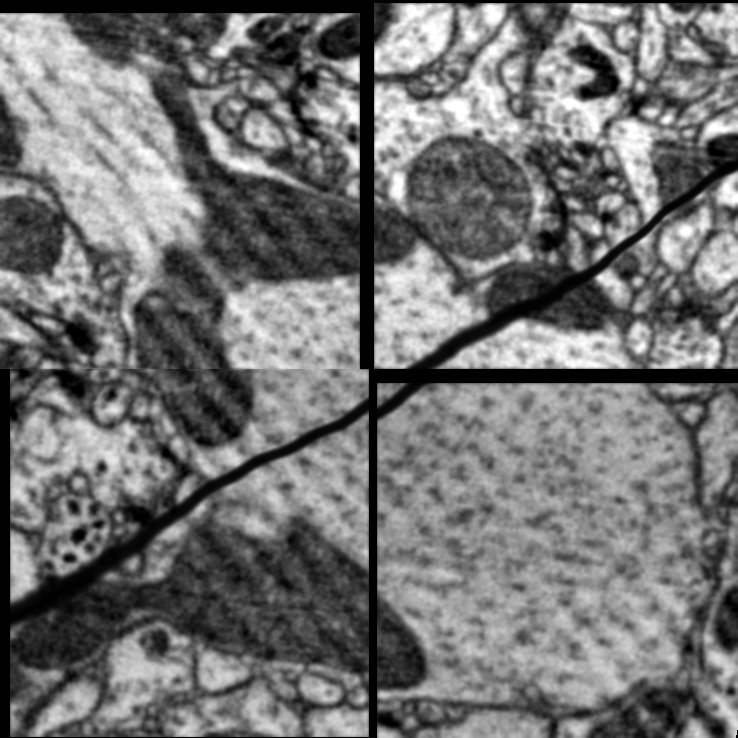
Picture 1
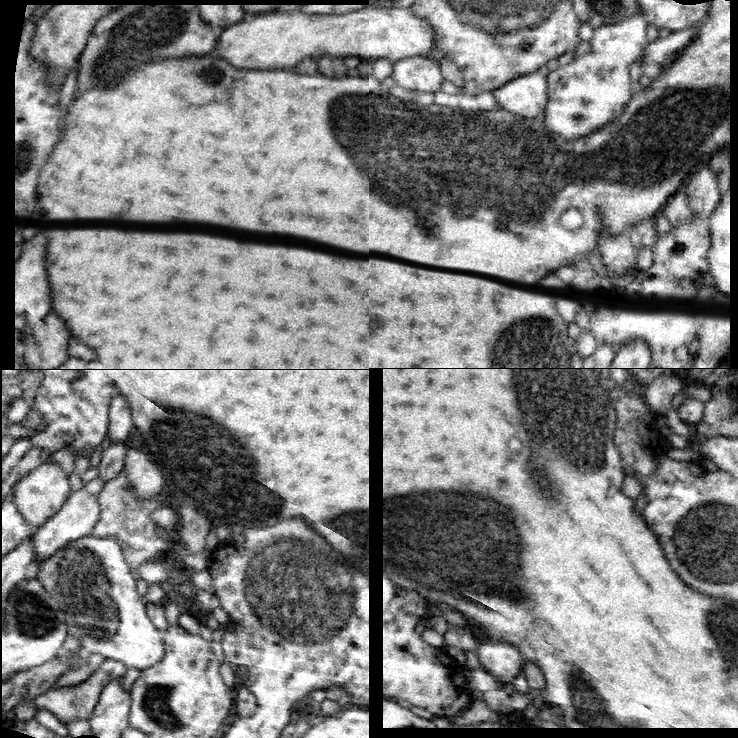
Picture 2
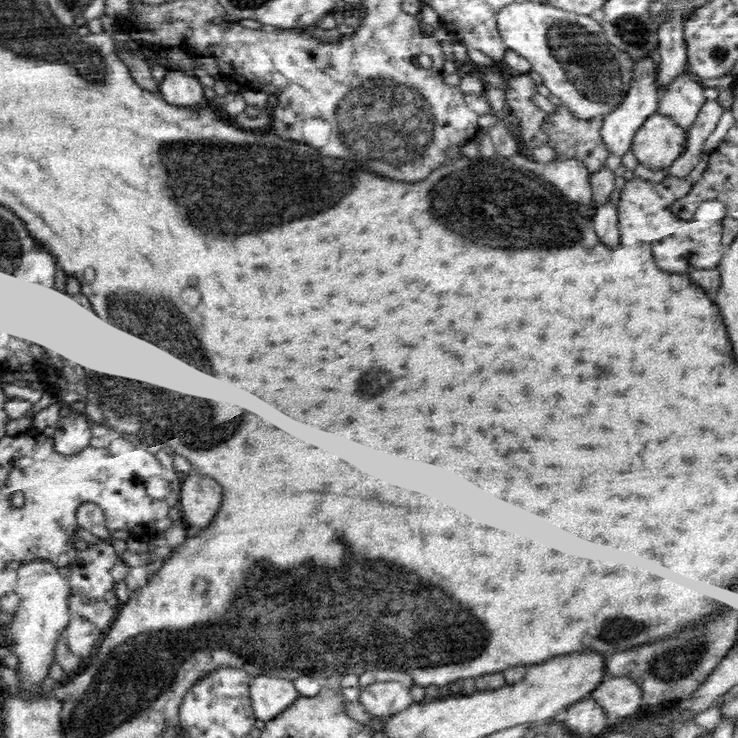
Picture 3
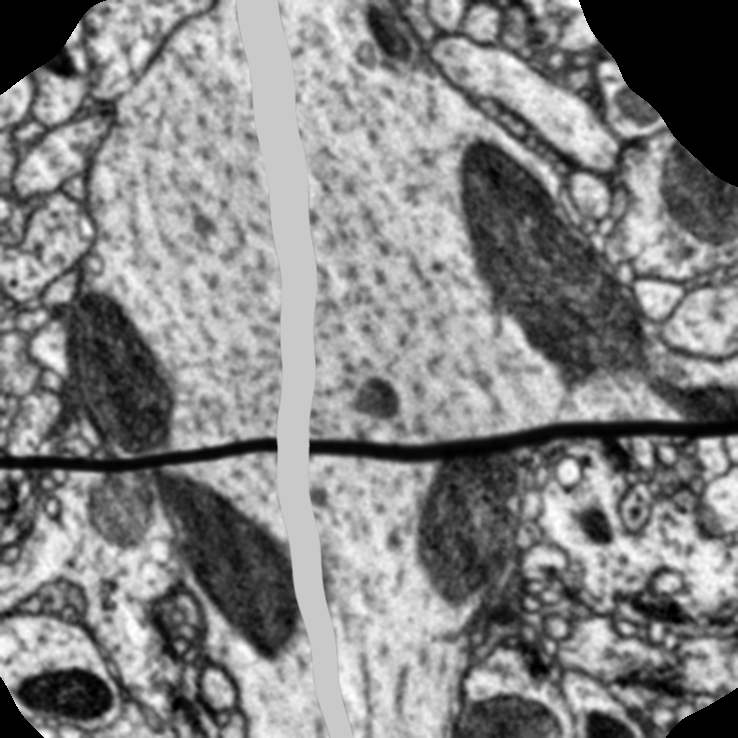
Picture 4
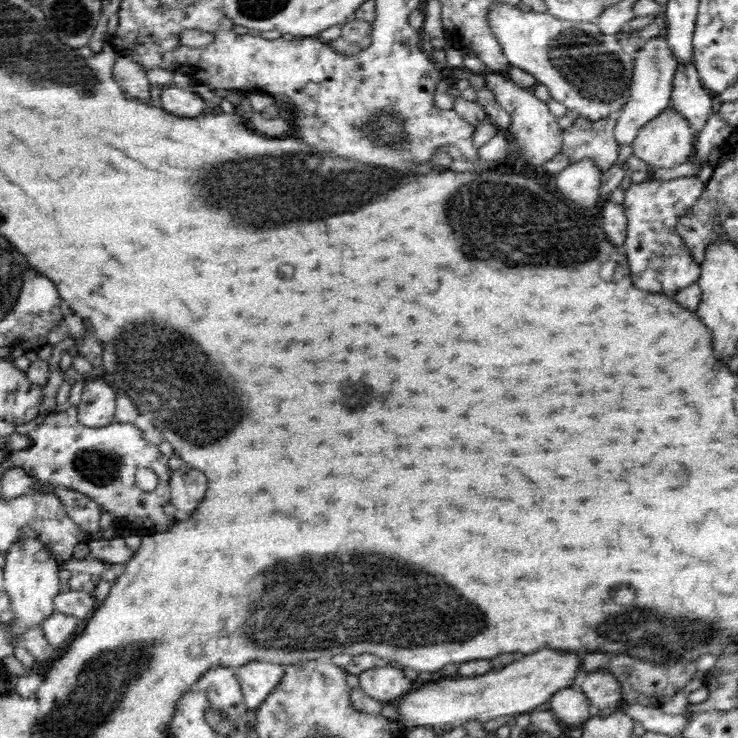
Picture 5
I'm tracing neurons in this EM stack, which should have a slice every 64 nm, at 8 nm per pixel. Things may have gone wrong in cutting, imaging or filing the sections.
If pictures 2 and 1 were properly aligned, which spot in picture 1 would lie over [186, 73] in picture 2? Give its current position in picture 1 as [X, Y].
[575, 704]

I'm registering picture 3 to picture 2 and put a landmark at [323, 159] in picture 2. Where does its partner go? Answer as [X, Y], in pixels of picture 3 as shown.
[477, 587]

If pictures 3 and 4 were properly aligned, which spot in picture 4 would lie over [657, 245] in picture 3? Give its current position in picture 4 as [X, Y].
[81, 249]

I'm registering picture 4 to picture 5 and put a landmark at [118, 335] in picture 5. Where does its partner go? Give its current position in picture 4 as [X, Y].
[467, 590]

